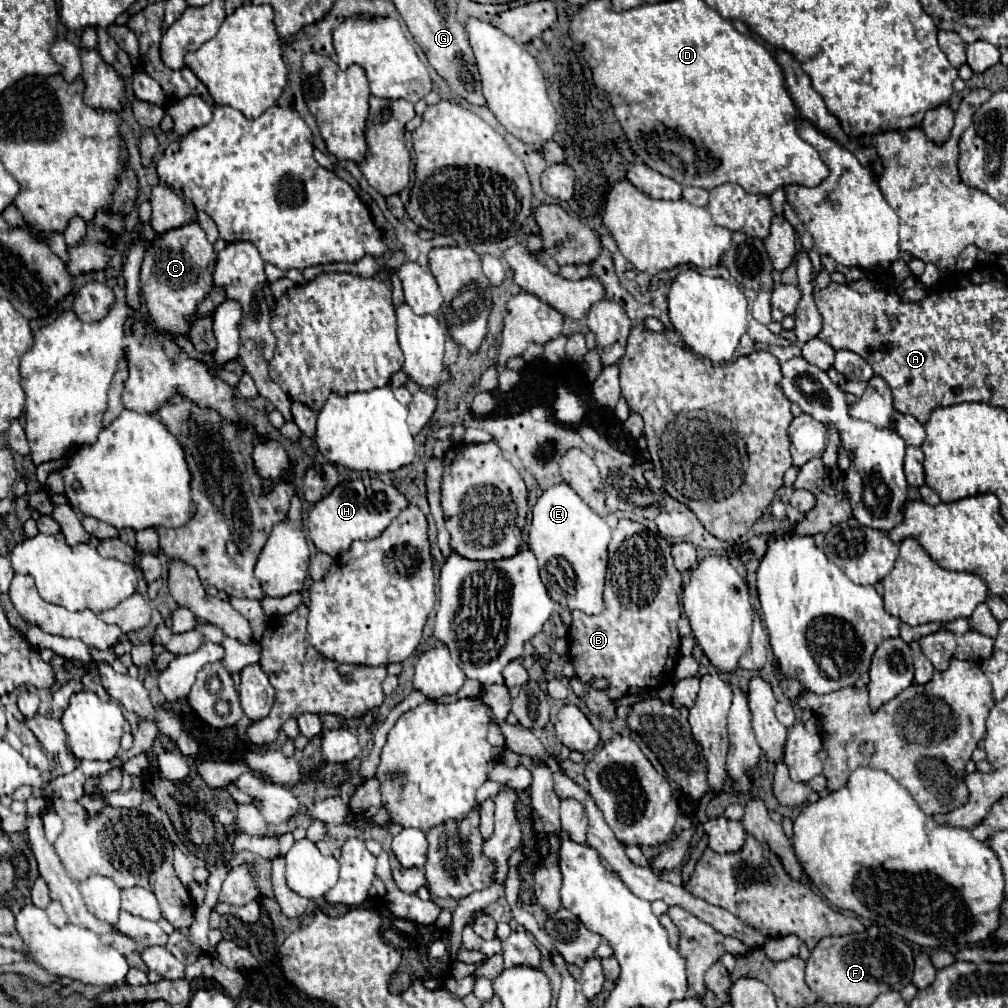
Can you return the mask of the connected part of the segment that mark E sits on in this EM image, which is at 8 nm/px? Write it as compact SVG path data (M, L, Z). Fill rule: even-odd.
M565 482L547 488L533 506L529 548L535 552L543 584L563 608L599 614L603 610L603 586L607 572L607 544L611 528Z

